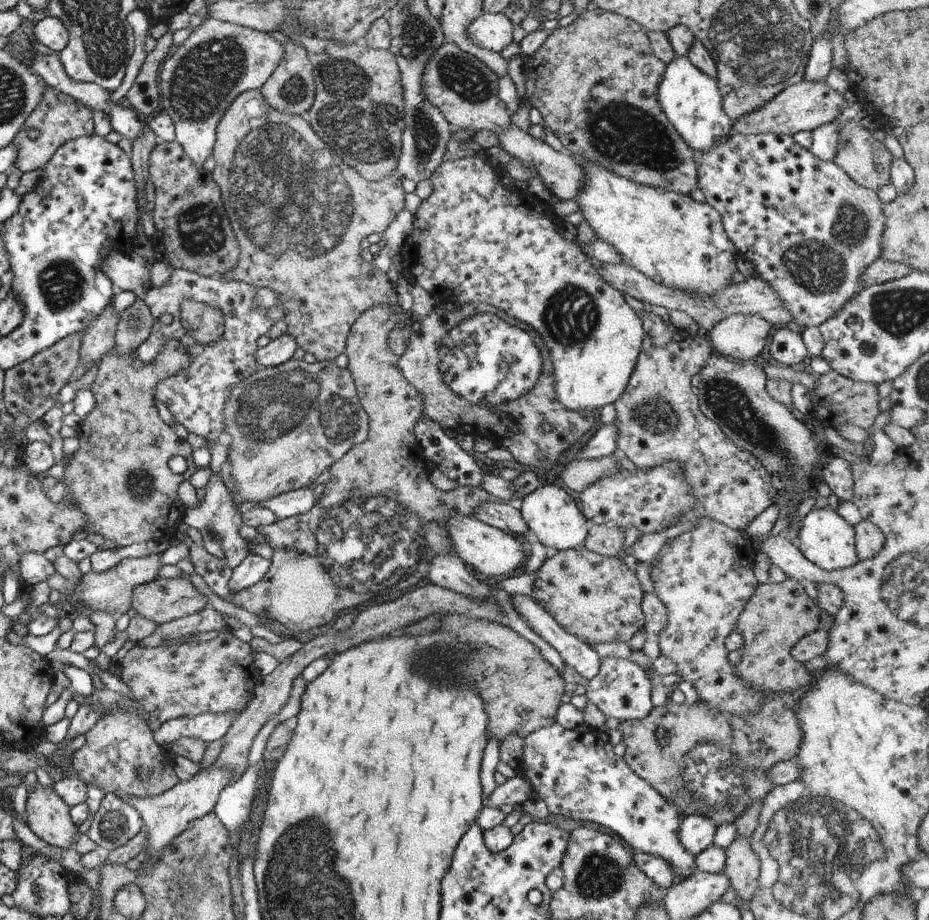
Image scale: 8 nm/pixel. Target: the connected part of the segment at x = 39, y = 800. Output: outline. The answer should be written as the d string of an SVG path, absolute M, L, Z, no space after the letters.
M36 784L28 793L25 804L25 823L42 841L62 849L71 848L79 836L67 807L47 786Z

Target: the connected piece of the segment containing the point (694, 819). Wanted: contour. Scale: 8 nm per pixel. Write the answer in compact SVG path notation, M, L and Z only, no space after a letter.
M688 815L681 818L676 836L683 849L695 857L712 844L715 830L715 824L706 817Z

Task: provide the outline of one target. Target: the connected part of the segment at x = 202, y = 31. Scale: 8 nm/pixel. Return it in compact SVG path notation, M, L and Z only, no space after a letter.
M203 17L202 23L194 28L189 34L189 37L179 44L179 46L173 46L171 51L166 54L164 61L160 64L159 72L159 108L171 118L174 127L174 142L177 142L182 147L183 153L190 159L191 163L202 166L203 162L209 155L212 155L212 149L216 138L216 127L218 126L221 116L225 113L225 110L232 104L235 97L239 96L246 91L261 89L263 84L267 81L267 78L273 73L273 70L277 68L278 63L282 60L284 54L283 46L271 38L269 33L263 33L248 27L227 23L226 21L217 21L211 17Z

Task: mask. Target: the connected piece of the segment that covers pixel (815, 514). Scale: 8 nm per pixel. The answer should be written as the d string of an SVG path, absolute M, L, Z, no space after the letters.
M828 507L811 510L802 520L795 545L801 555L823 571L832 572L858 563L854 548L854 528Z

